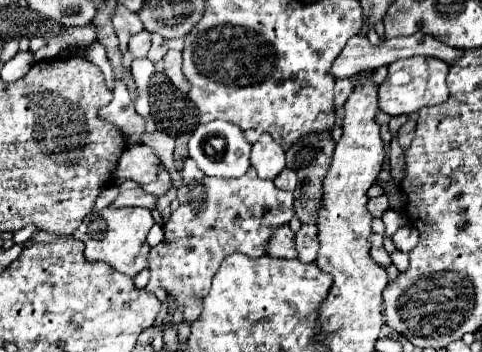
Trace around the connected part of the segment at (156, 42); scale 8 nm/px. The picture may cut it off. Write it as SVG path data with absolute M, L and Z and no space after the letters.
M153 35L153 41L151 41L151 49L149 49L149 53L147 53L147 57L153 61L153 63L157 63L157 61L161 61L163 57L165 57L165 53L169 51L169 47L167 47L167 41L161 37L161 35Z

